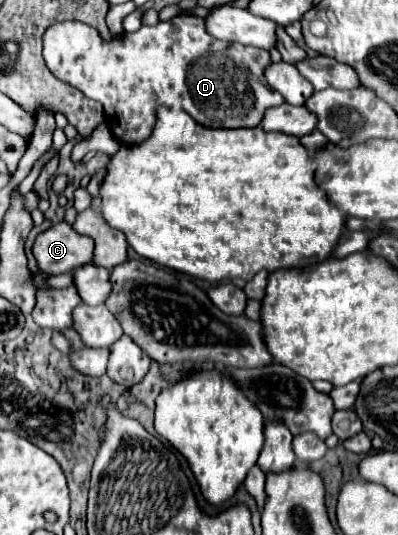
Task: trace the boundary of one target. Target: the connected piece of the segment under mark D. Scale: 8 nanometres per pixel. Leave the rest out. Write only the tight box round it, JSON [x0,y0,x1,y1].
[42,16,284,144]

